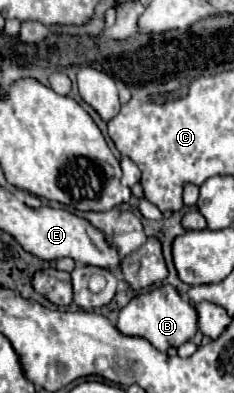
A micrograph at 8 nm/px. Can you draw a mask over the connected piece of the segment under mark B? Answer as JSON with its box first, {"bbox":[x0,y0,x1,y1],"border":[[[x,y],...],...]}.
{"bbox":[116,284,198,352],"border":[[[164,284],[148,294],[140,294],[132,298],[130,304],[120,310],[120,318],[116,326],[122,334],[146,338],[154,348],[158,348],[160,352],[166,352],[194,338],[198,330],[198,314],[190,300],[182,298],[170,284]]]}

